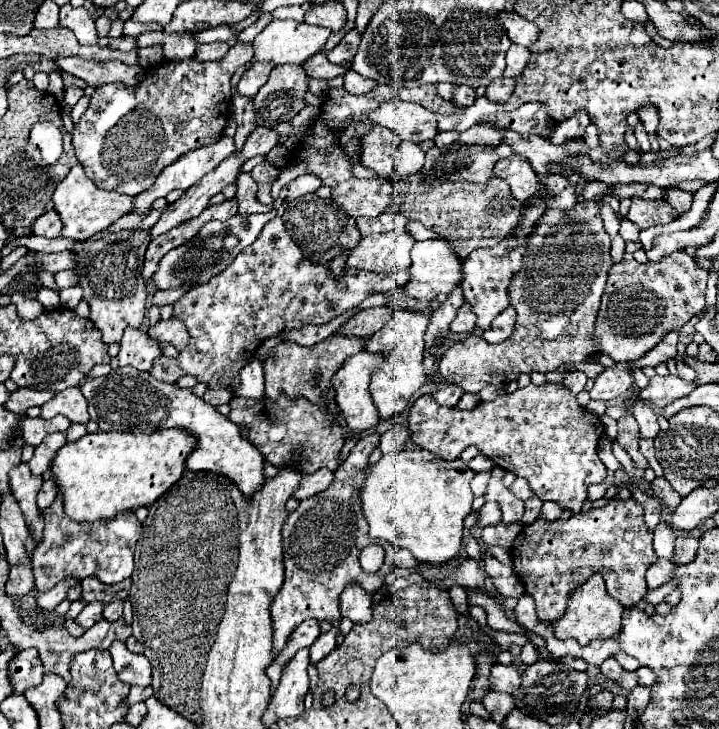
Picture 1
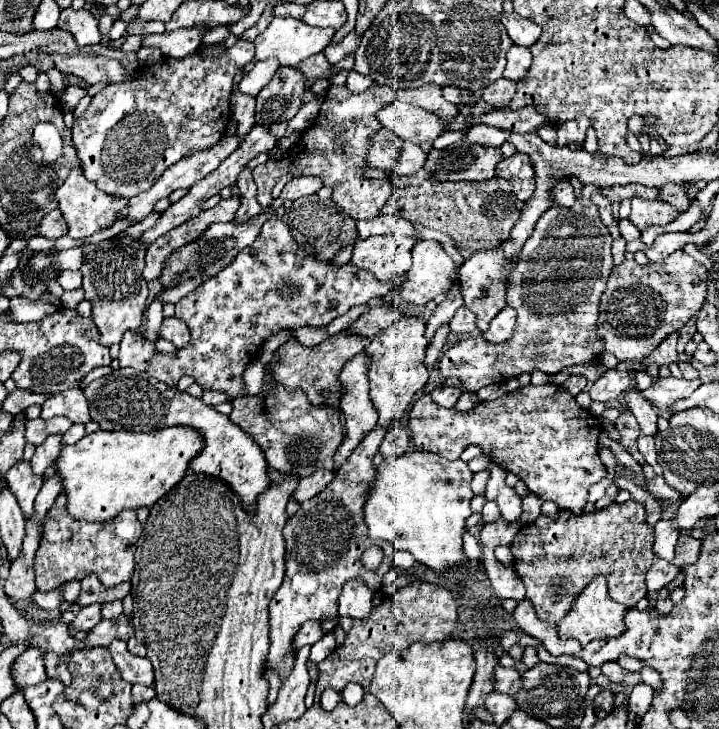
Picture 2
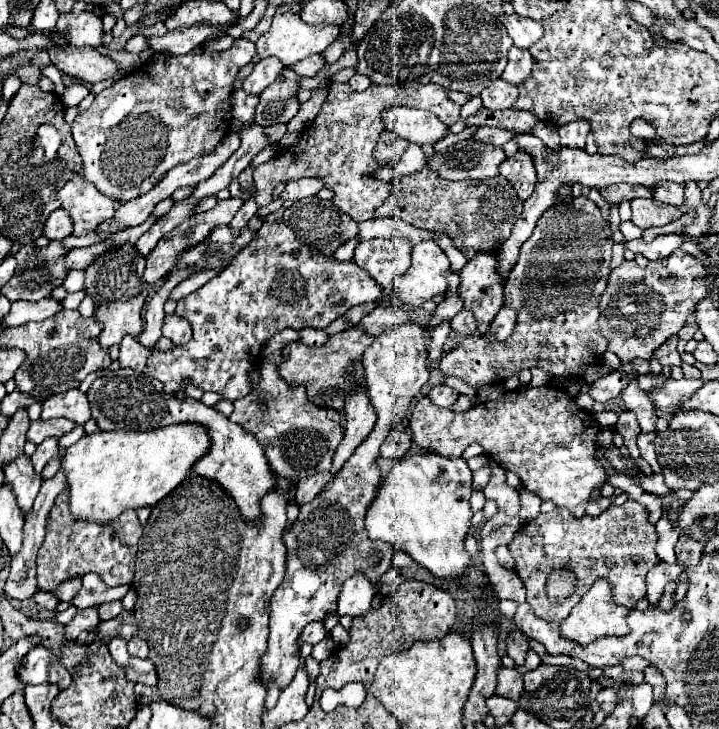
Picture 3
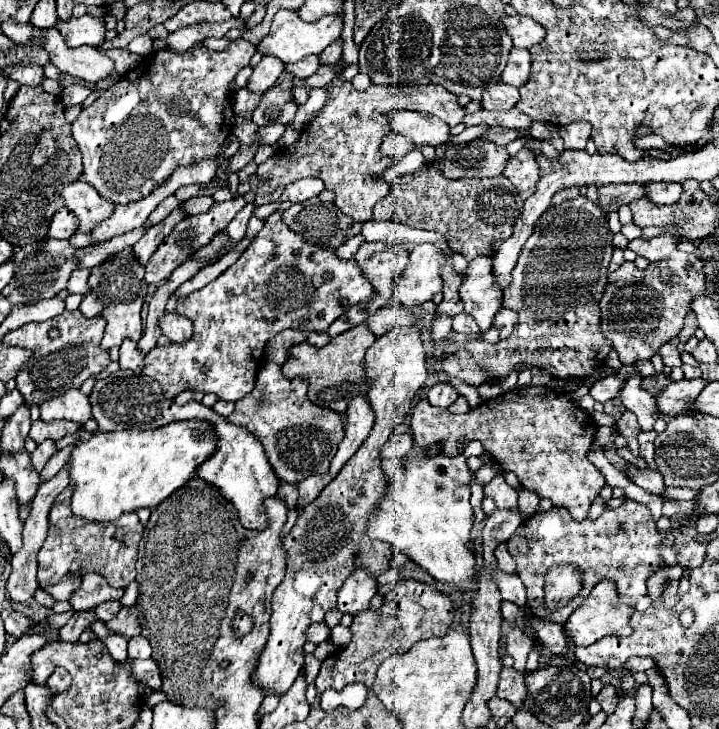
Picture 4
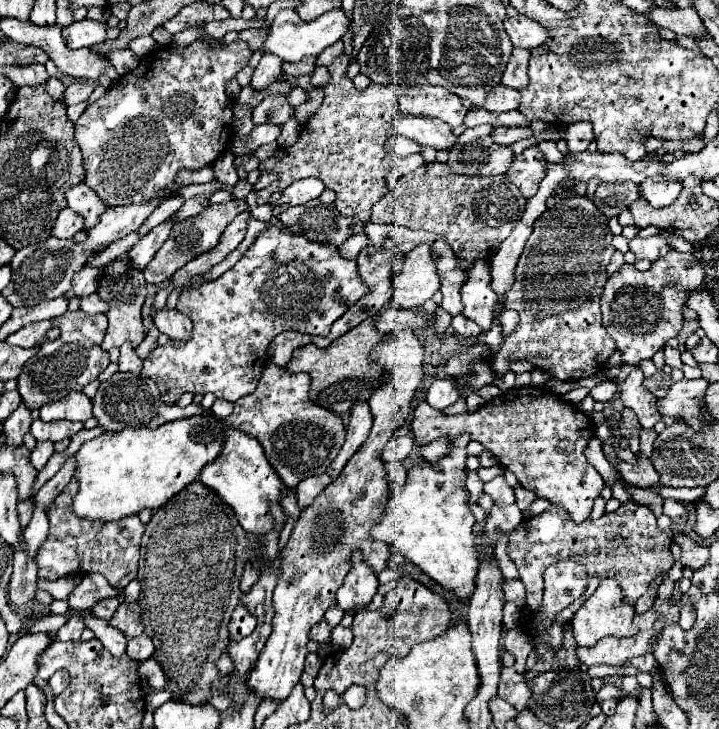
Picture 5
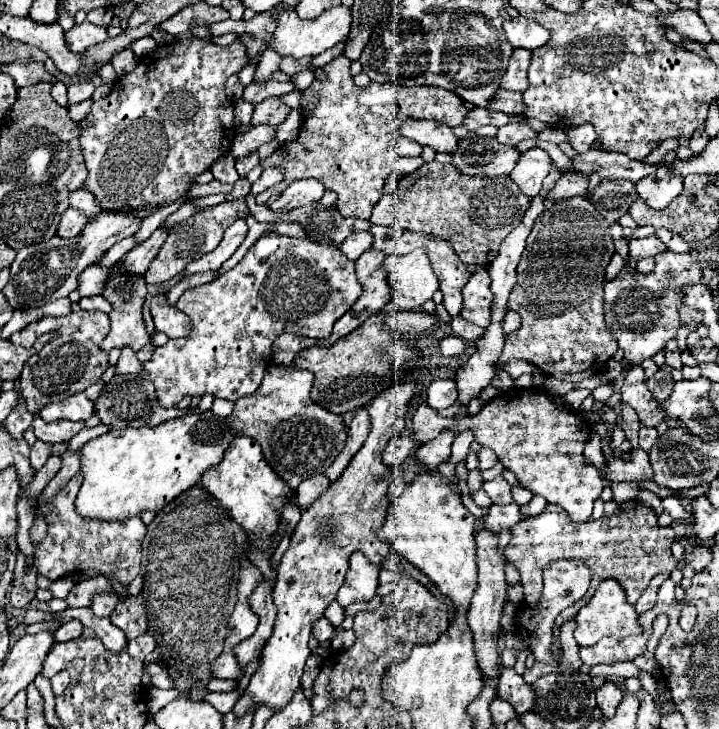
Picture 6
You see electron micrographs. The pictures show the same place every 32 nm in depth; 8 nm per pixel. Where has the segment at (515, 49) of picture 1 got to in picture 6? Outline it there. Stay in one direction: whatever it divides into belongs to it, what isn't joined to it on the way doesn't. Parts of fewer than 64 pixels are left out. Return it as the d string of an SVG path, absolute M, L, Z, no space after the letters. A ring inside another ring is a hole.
M522 48L514 50L508 70L504 72L504 76L500 80L500 88L514 90L514 92L524 92L528 88L526 74L528 74L528 66L530 66L530 56L532 56L532 52L528 52L528 50L522 50Z

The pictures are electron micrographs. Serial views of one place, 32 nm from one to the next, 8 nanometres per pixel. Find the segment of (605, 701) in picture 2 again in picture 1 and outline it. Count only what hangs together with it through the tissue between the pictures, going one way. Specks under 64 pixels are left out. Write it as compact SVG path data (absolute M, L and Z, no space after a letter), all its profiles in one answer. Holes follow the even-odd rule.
M602 690L600 694L596 694L594 698L590 698L590 706L592 708L604 708L604 710L610 710L612 708L612 700L614 700L614 694L610 690Z

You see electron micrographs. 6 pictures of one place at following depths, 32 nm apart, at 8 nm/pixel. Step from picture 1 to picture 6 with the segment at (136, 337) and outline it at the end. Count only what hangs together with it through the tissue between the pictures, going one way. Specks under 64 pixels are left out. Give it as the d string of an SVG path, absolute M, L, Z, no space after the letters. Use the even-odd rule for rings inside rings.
M126 346L120 354L120 364L116 364L116 374L138 374L142 370L142 362L136 358L136 354Z

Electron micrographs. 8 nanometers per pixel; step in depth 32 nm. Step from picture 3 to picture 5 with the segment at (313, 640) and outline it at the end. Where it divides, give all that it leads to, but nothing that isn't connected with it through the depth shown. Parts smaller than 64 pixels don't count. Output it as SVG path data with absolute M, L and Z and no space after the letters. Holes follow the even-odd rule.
M320 620L318 624L312 626L310 630L310 640L316 640L318 644L324 644L330 640L330 632L332 632L332 626L326 622L326 620Z

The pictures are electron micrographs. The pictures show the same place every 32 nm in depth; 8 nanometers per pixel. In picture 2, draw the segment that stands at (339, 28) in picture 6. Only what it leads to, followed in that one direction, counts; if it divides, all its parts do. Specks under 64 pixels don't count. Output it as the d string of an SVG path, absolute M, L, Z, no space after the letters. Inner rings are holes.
M274 16L266 32L256 38L256 58L276 58L282 66L296 66L312 54L322 52L336 34L334 28L316 28L298 18Z

